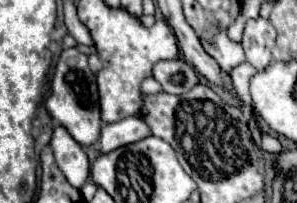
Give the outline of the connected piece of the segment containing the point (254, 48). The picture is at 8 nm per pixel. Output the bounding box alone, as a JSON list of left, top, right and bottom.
[241,18,275,70]

